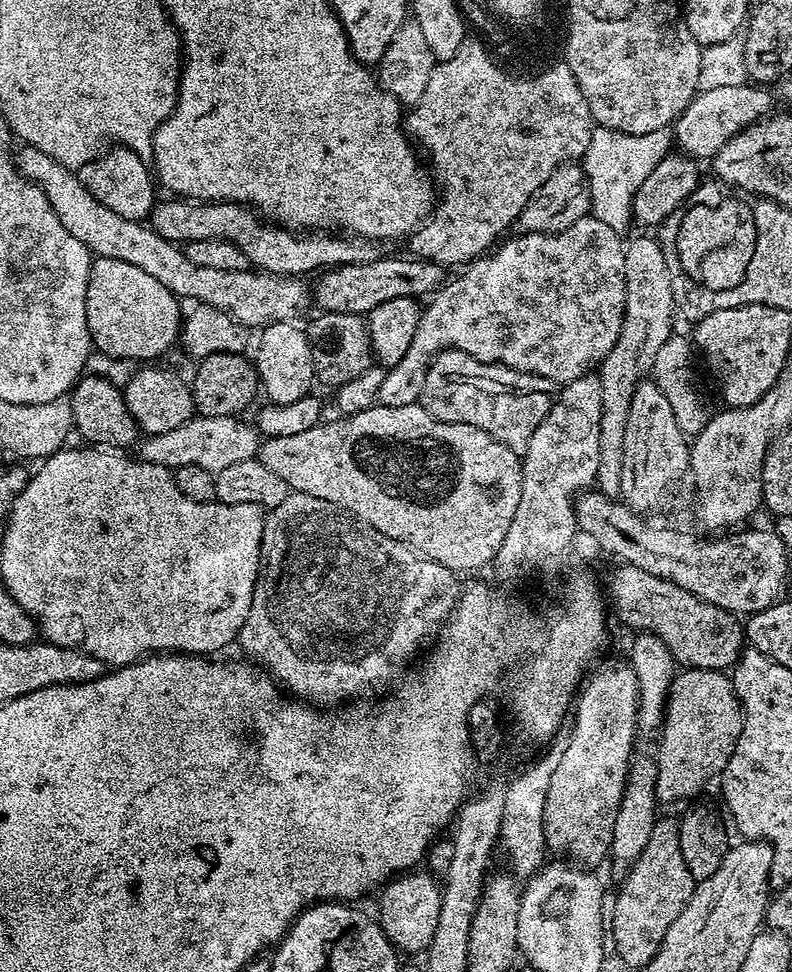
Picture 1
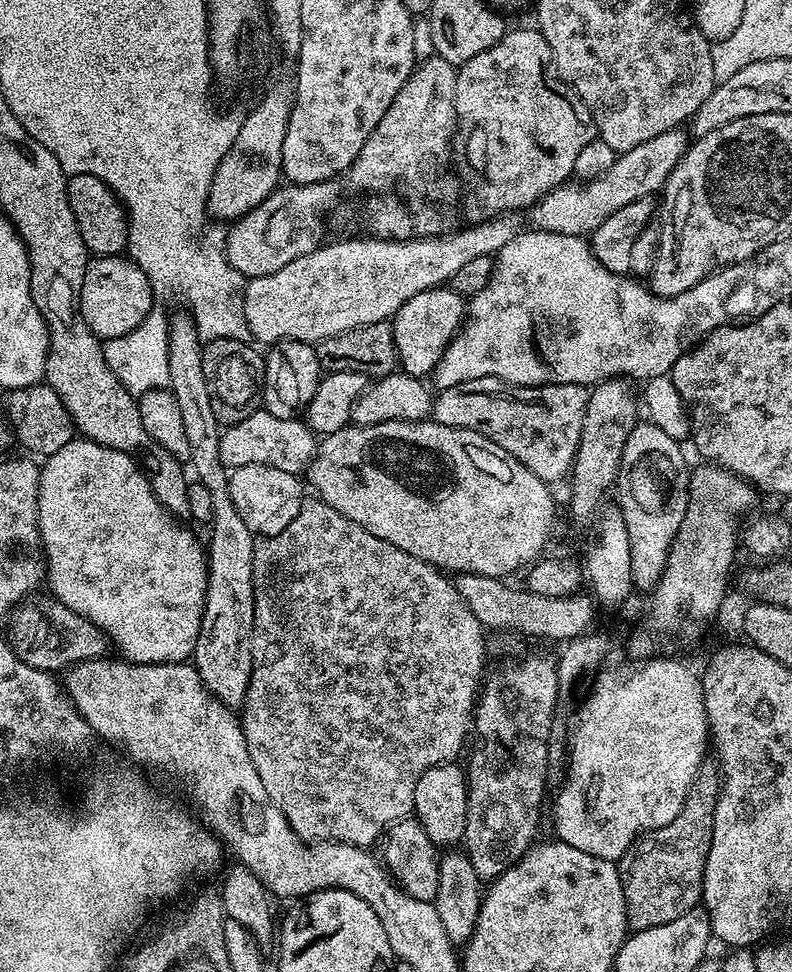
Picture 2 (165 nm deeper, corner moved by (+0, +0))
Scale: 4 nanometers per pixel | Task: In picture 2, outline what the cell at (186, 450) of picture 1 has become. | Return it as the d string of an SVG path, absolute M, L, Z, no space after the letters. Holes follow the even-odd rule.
M271 410L252 412L232 424L220 436L220 458L225 465L273 464L278 470L293 474L305 471L317 445L313 429L303 419L276 416Z

